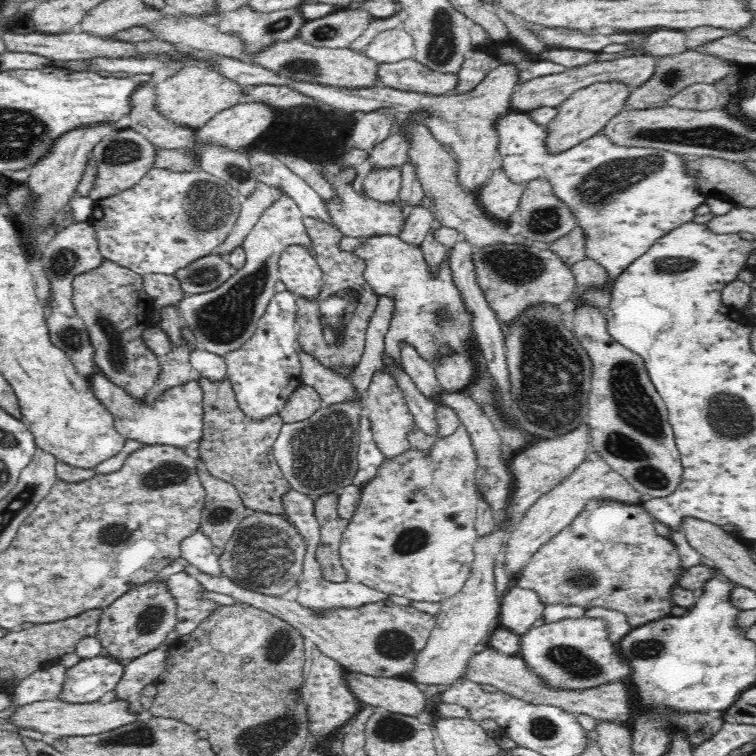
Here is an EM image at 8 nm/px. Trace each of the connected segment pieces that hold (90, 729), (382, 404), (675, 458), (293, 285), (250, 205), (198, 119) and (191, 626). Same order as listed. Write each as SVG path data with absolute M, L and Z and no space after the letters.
M56 698L54 700L41 700L23 704L14 710L10 717L10 722L16 728L28 728L28 730L36 730L42 734L54 734L54 736L73 737L73 736L88 736L108 732L119 726L130 724L140 718L139 714L130 712L127 709L125 700L112 700L106 704L100 701L72 704L71 702L62 702Z
M383 369L374 372L372 382L363 396L363 404L368 408L374 442L385 459L396 458L398 454L404 454L408 448L411 448L407 436L408 432L412 432L417 426L414 415L410 412L398 383L383 372Z
M588 302L575 308L573 324L576 337L592 361L586 418L592 451L621 474L644 499L668 497L682 482L683 466L668 422L666 404L652 386L644 360L613 340L607 331L605 313Z
M300 245L287 246L279 258L280 279L288 291L306 299L318 299L323 272L317 260Z
M256 181L253 191L245 198L242 198L234 230L231 230L215 252L226 256L234 250L234 247L242 245L244 238L257 223L262 211L268 208L278 195L276 188L269 187L262 181Z
M199 64L184 65L164 82L155 84L156 109L167 119L193 129L204 126L216 113L232 108L240 100L245 88L224 77L212 67Z
M184 572L168 576L165 585L176 603L177 623L174 632L180 637L193 634L198 624L221 606L212 599L204 599L202 583Z

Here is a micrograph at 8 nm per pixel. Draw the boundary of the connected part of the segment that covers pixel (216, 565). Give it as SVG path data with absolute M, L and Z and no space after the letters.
M199 531L180 542L181 557L192 566L211 576L222 576L220 558L213 551L212 542Z

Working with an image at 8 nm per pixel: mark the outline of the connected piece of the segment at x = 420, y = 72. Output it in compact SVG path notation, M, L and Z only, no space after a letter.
M414 58L394 64L378 64L378 86L426 95L446 95L458 88L458 77L428 69Z

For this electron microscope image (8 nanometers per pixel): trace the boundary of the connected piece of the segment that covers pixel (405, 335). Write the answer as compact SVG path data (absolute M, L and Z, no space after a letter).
M382 235L362 239L362 246L352 250L352 253L366 261L364 279L378 297L390 295L395 300L384 346L385 354L391 360L395 360L399 370L404 369L400 359L400 340L405 340L406 344L415 348L415 351L430 364L434 364L436 354L442 346L466 354L476 346L472 331L472 315L468 313L462 291L454 285L452 279L449 259L451 249L447 250L448 255L439 264L439 271L432 273L418 245L408 243L399 236Z

